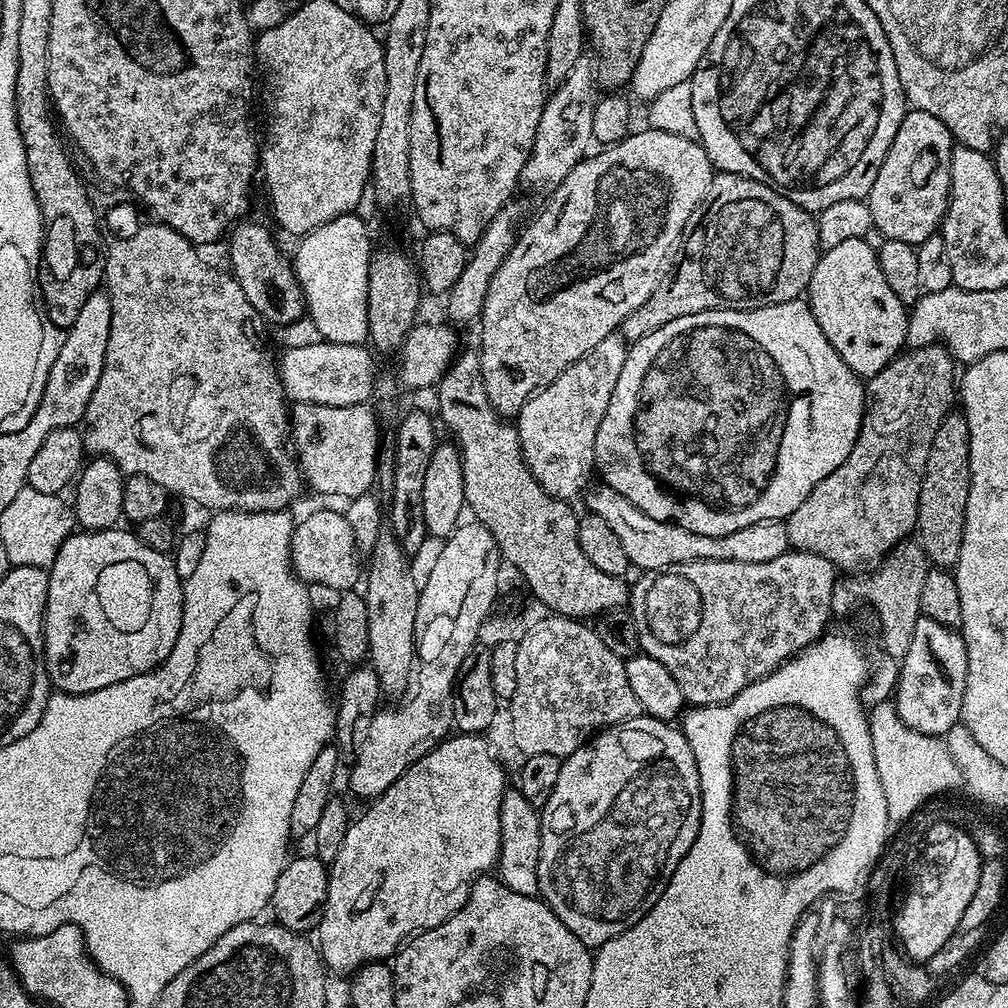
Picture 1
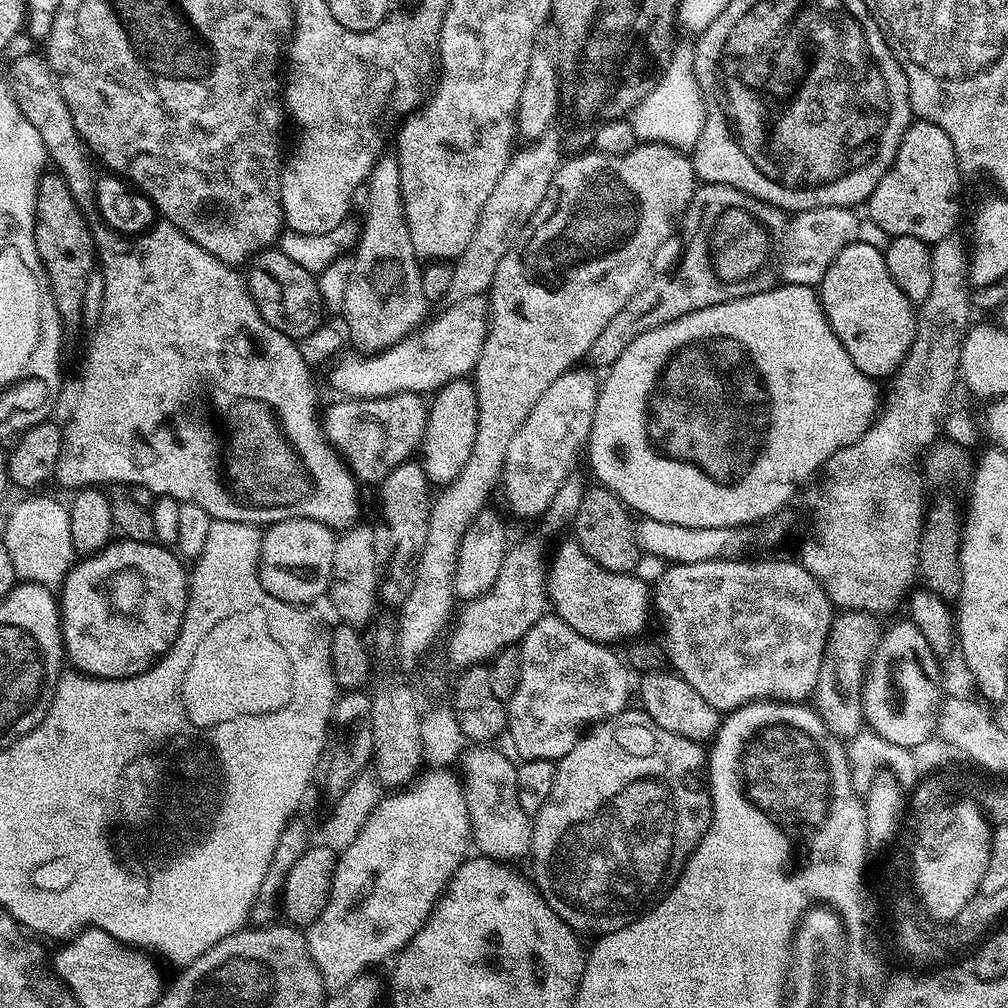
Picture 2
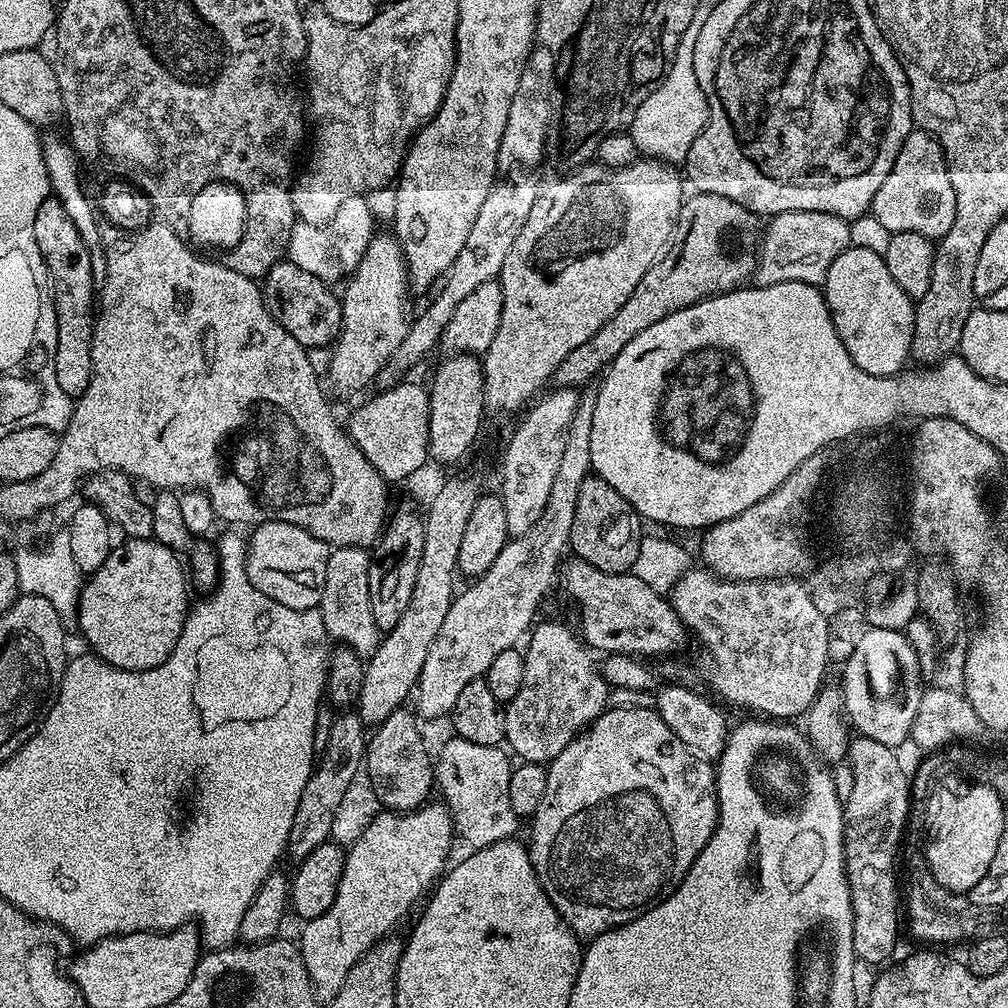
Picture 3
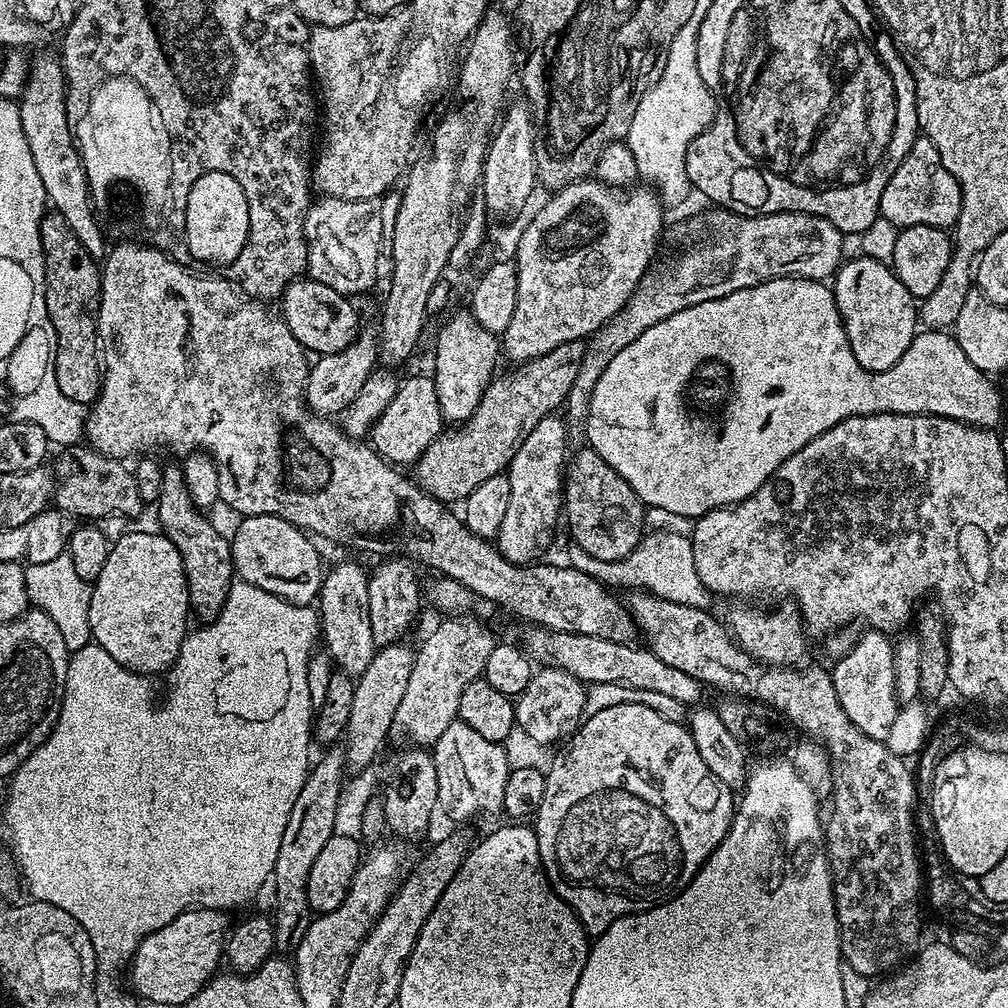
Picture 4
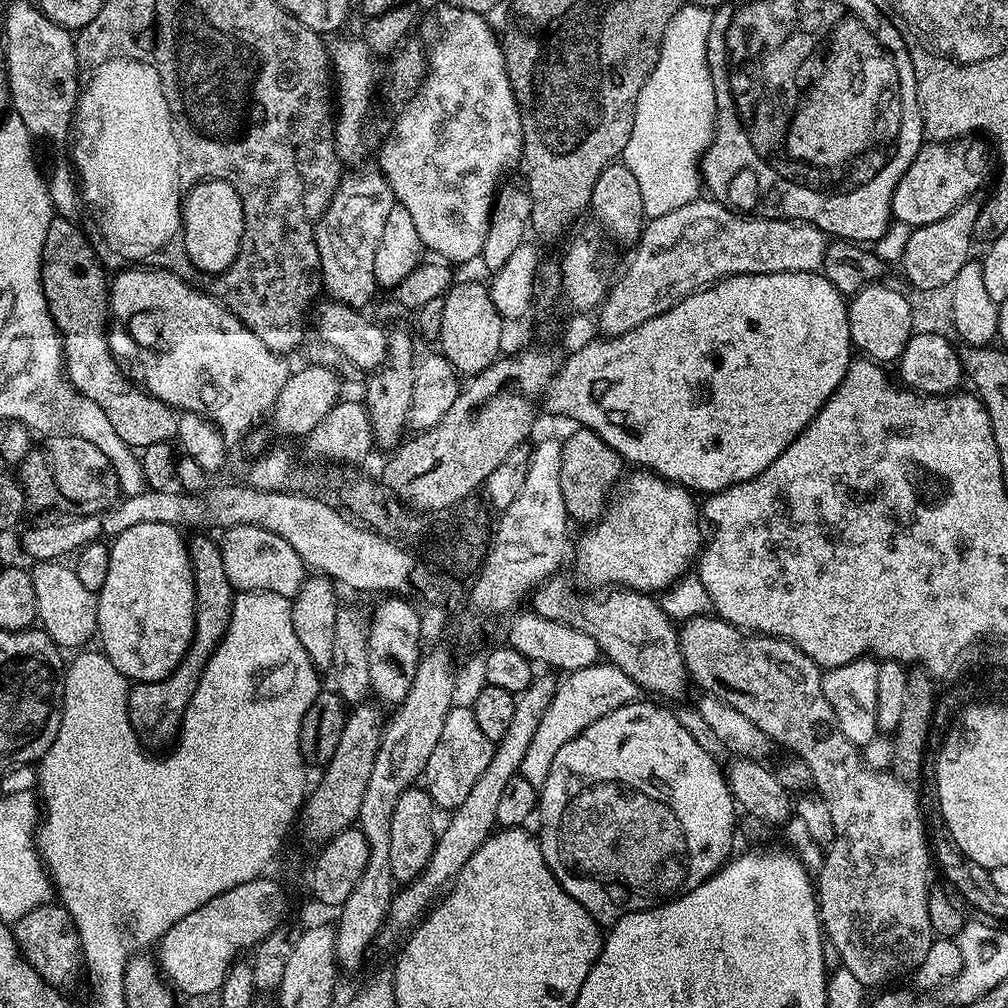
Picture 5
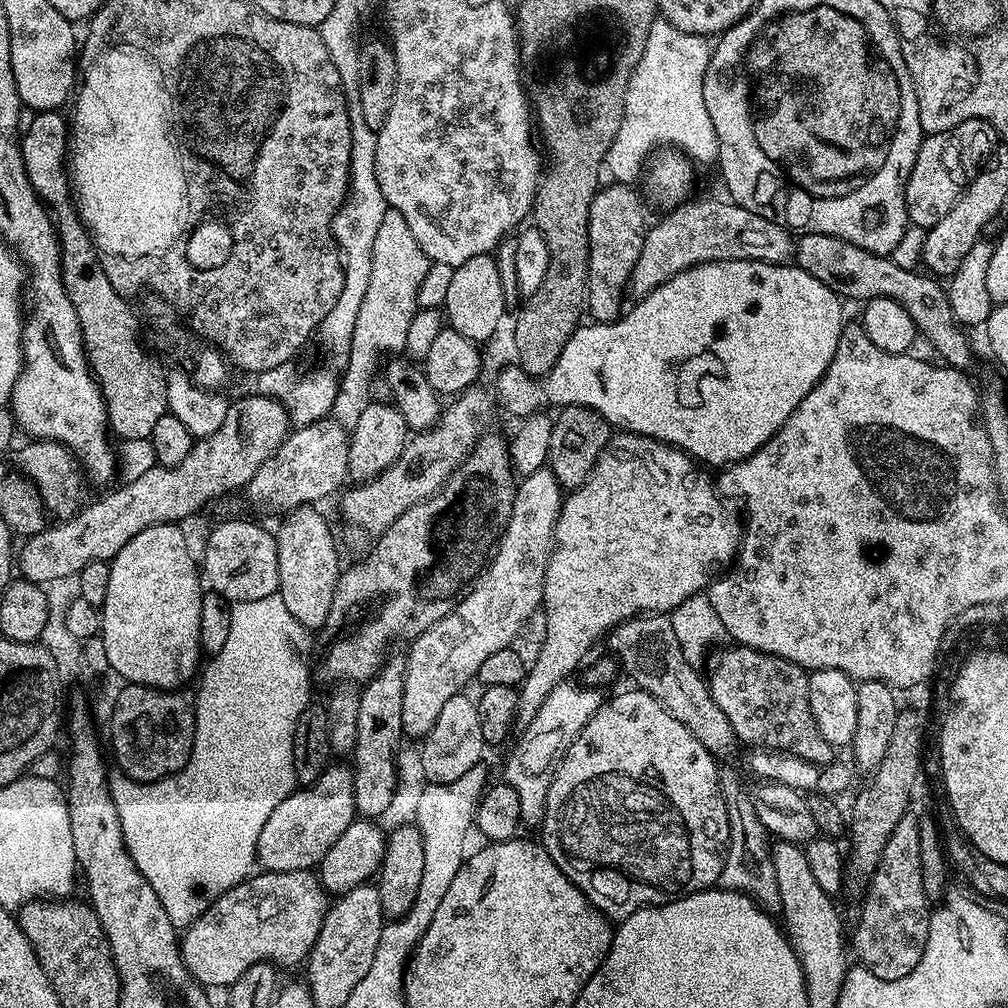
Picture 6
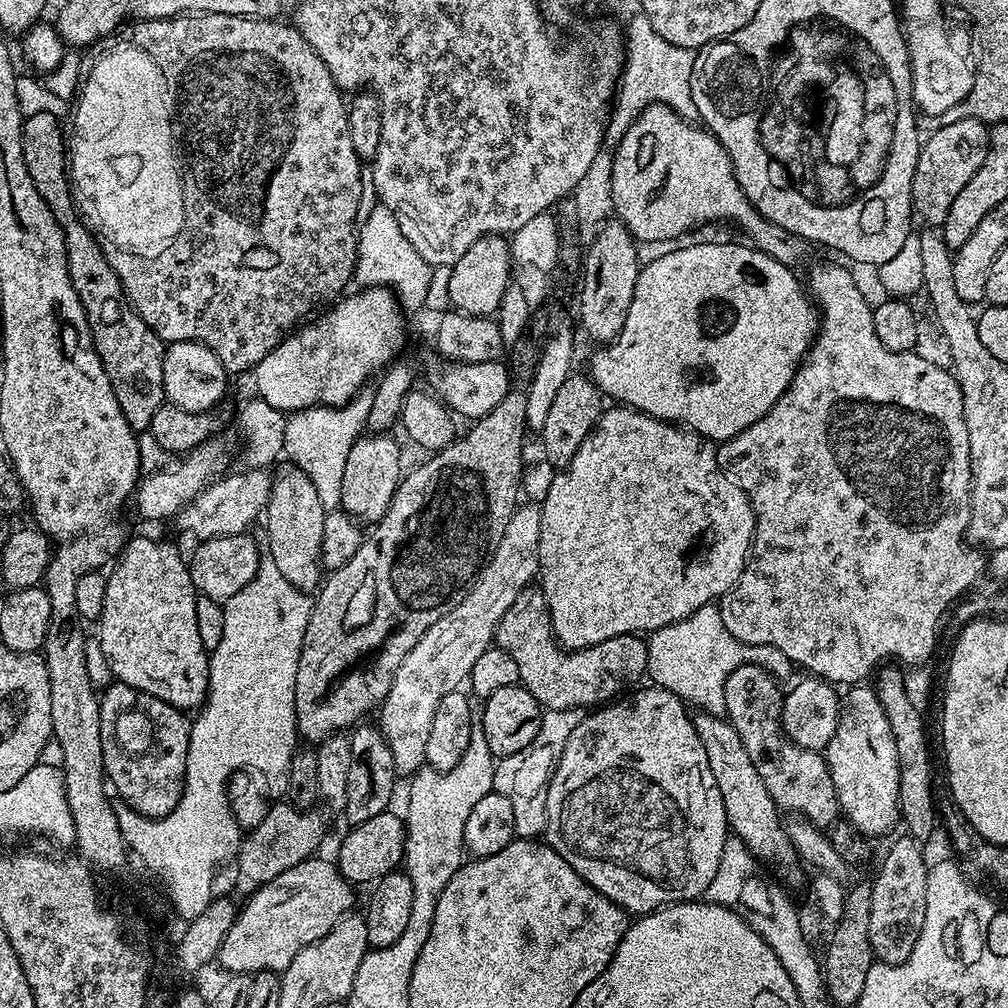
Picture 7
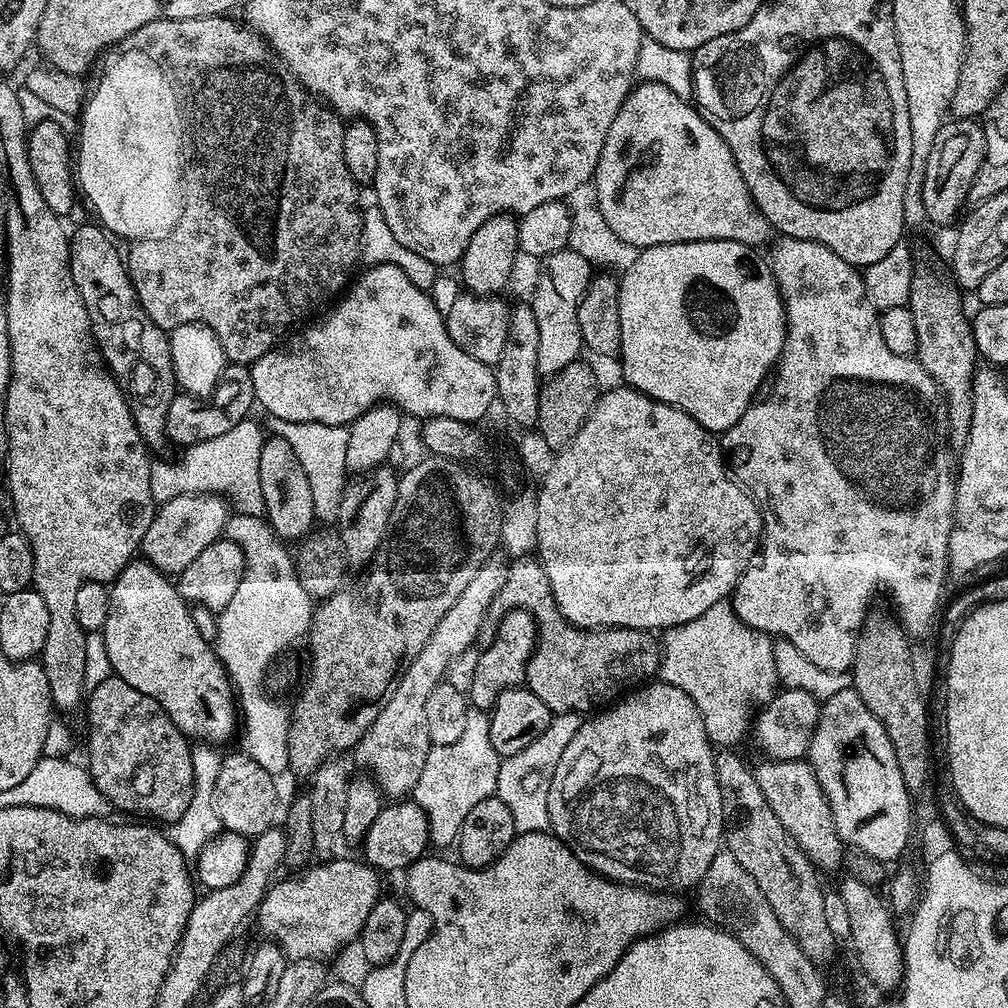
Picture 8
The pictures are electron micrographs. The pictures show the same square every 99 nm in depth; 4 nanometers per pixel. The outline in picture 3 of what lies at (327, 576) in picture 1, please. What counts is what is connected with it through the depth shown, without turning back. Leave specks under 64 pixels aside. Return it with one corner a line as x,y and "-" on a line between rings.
267,520
251,529
252,537
247,537
248,557
246,574
262,594
290,606
294,610
316,608
322,598
326,582
326,562
329,545
323,544
305,528
294,526
281,520

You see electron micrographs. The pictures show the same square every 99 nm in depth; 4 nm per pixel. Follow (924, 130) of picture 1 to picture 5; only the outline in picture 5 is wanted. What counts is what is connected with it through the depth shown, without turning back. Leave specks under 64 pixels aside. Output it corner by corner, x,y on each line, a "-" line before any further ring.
961,138
951,142
925,143
894,190
893,217
911,229
938,222
938,218
946,218
950,210
976,194
991,168
993,171
994,152
987,139

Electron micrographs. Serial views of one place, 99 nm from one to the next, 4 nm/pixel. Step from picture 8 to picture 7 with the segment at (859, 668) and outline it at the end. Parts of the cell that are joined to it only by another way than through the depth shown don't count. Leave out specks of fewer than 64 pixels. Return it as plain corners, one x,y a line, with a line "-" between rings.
884,666
875,673
874,689
878,702
882,702
882,710
886,710
886,718
894,734
894,746
898,750
900,820
908,827
905,829
913,839
923,842
938,824
938,800
932,797
932,752
928,749
928,732
920,717
921,709
907,693
905,673
899,667
888,667
896,666

